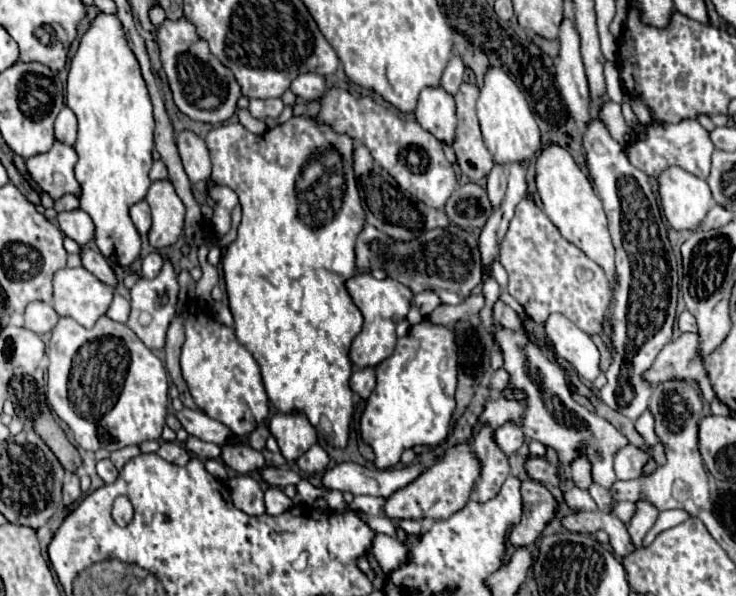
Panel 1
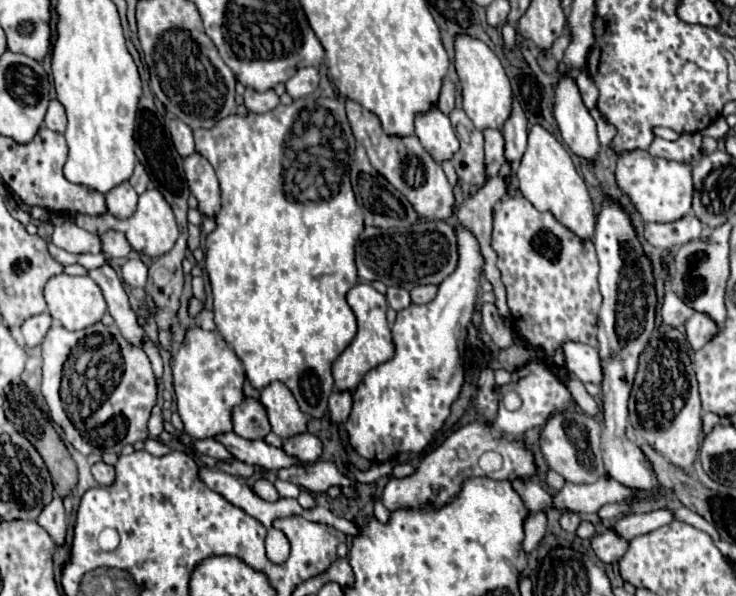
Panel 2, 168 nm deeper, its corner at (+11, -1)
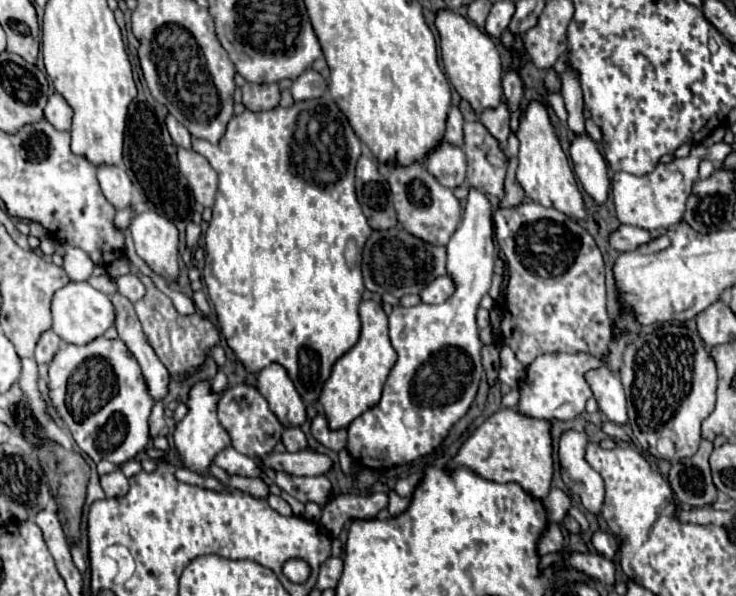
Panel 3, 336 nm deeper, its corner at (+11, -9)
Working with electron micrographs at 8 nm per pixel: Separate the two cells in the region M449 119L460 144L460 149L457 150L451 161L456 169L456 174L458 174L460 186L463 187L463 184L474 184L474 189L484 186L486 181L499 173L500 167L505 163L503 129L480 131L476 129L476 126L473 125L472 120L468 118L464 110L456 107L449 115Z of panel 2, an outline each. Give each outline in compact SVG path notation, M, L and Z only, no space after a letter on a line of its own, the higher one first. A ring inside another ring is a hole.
M456 108L449 115L450 122L459 140L460 149L452 158L460 186L474 184L474 189L484 186L489 180L485 174L485 140L483 131L476 129L464 110Z
M487 129L483 131L485 140L485 174L490 179L500 171L505 163L505 138L503 129Z

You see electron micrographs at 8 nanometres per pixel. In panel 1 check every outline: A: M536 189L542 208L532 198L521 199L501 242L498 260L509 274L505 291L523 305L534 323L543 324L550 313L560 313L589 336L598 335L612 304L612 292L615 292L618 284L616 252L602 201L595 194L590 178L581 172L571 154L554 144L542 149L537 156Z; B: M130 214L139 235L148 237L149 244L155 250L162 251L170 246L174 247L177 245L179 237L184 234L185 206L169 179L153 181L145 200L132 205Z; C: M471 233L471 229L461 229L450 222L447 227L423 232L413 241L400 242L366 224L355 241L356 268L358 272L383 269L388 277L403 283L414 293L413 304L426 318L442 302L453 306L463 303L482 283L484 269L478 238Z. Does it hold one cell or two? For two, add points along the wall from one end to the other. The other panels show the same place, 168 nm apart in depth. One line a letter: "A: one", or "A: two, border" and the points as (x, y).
A: two, border (542, 208), (558, 231), (603, 271), (612, 291)
B: two, border (143, 200), (148, 205), (151, 216), (148, 236)
C: two, border (414, 294), (429, 289), (437, 295), (441, 302)

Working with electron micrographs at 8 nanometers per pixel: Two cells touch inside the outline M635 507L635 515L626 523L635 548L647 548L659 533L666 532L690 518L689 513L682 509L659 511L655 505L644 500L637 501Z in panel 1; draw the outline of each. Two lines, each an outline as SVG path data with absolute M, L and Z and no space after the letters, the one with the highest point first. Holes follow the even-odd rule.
M644 500L637 501L635 507L637 507L637 511L635 511L633 518L626 523L626 526L632 544L635 545L635 548L641 548L643 538L655 525L660 511L655 508L655 505Z
M665 509L665 511L660 511L655 525L651 527L650 531L643 538L641 548L647 548L653 543L653 540L659 533L666 532L668 529L685 522L688 518L690 518L689 513L682 509Z

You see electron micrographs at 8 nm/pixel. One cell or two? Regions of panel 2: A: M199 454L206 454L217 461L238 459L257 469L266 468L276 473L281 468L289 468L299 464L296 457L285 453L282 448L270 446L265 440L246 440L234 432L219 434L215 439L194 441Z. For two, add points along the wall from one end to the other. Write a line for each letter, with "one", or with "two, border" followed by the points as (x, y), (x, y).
A: two, border (215, 440), (219, 441), (234, 458)

